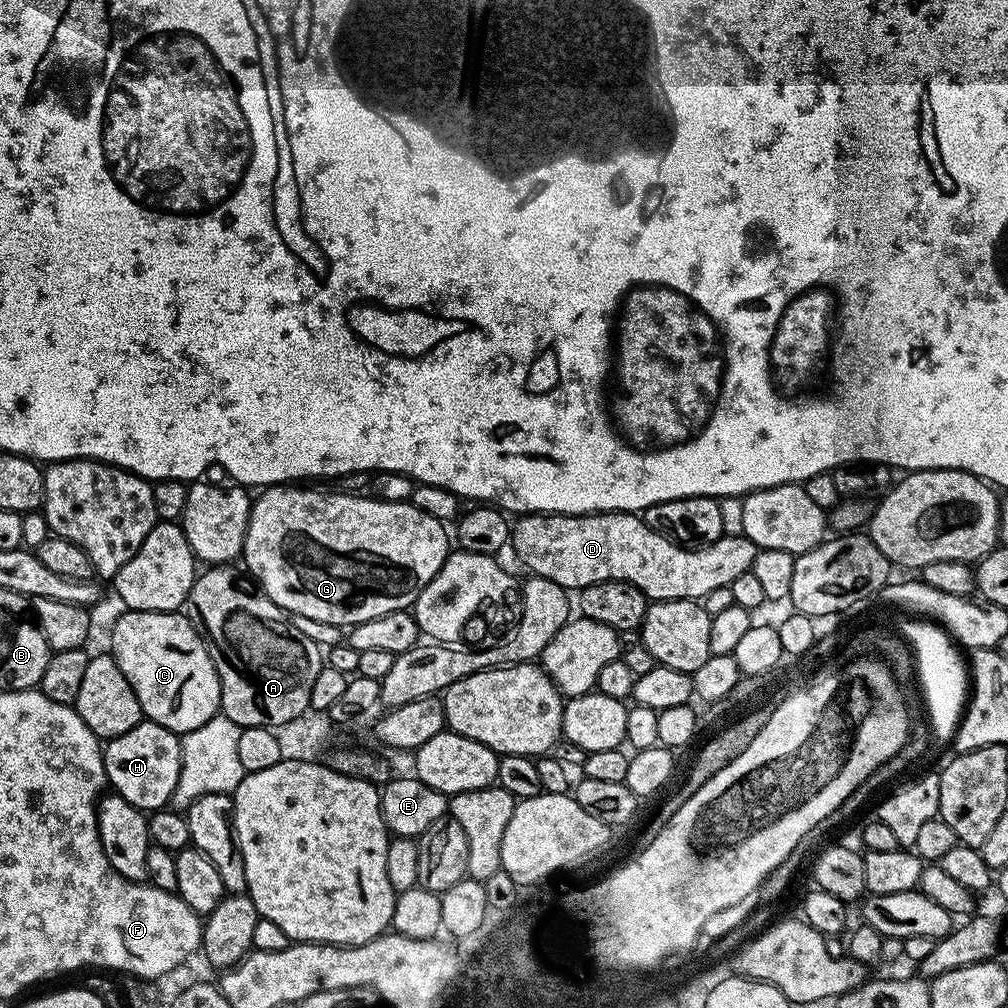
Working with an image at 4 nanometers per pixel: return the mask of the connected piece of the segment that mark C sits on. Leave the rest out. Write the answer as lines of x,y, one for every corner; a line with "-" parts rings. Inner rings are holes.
121,611
116,625
112,628
112,648
110,654
118,662
122,674
130,682
134,694
140,703
140,711
155,724
162,725
166,730
183,734
190,730
198,730
210,718
220,712
220,679
214,670
214,662
204,645
204,639
194,630
187,615
174,612
137,612

